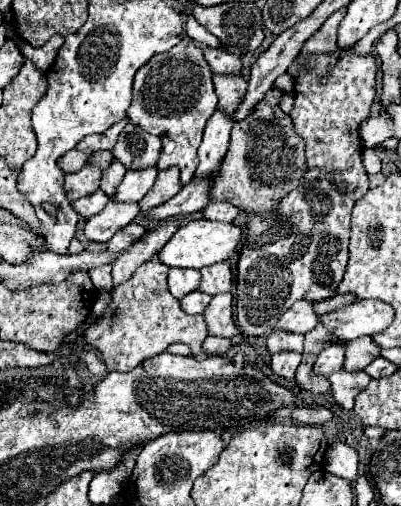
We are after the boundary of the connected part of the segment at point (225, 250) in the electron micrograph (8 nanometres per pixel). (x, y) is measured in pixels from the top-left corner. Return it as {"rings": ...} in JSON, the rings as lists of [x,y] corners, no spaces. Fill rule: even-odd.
{"rings":[[[206,218],[192,220],[186,226],[180,226],[178,232],[168,240],[168,244],[160,250],[160,262],[172,268],[204,268],[224,260],[238,256],[238,248],[244,240],[244,228],[232,222],[212,222]]]}

